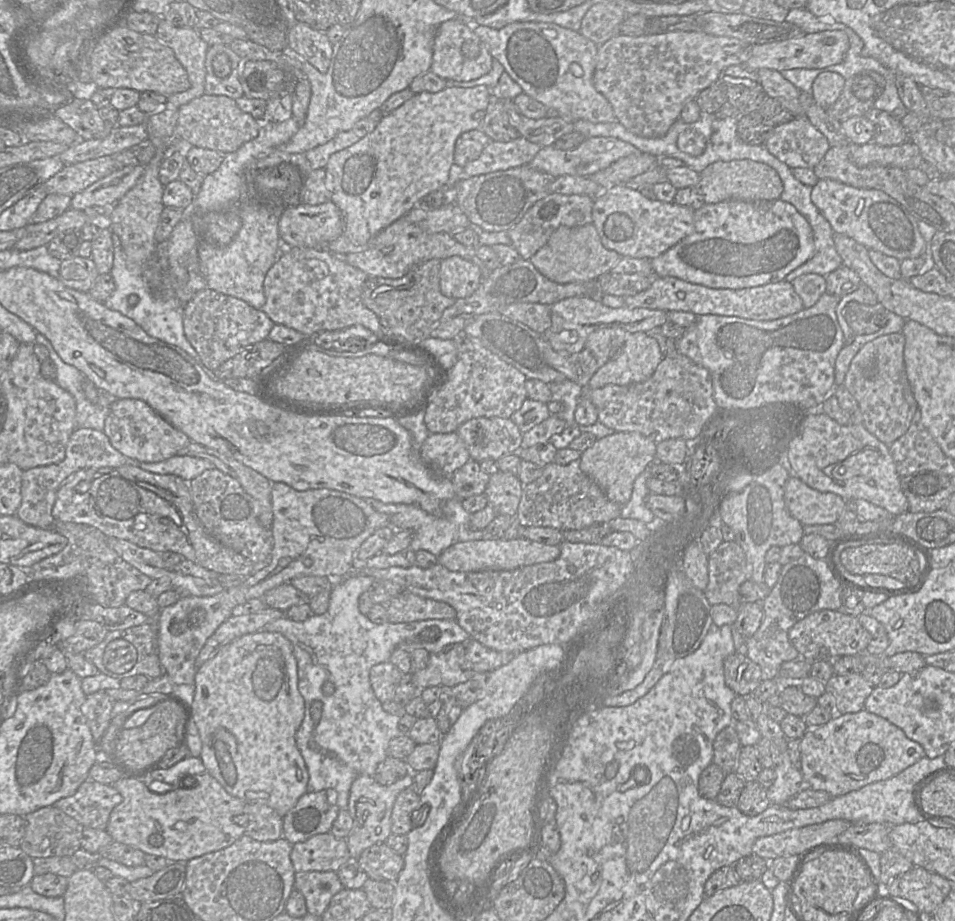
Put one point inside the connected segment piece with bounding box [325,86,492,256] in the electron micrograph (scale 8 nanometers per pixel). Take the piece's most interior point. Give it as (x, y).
(410, 153)

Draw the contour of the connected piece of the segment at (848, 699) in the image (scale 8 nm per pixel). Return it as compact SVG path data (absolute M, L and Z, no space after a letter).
M861 674L833 675L825 684L826 692L831 693L836 700L836 714L856 713L864 709L868 696L873 687Z

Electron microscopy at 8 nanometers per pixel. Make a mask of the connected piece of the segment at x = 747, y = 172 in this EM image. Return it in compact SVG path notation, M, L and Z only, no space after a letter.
M749 159L717 161L699 173L698 189L704 197L705 204L716 204L726 200L770 201L780 198L783 183L778 173L769 165Z

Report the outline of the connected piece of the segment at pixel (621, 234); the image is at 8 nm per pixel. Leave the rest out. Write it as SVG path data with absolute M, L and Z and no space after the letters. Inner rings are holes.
M613 185L594 197L592 223L602 245L622 257L654 259L689 236L694 230L695 210L674 202L650 200L638 190Z

